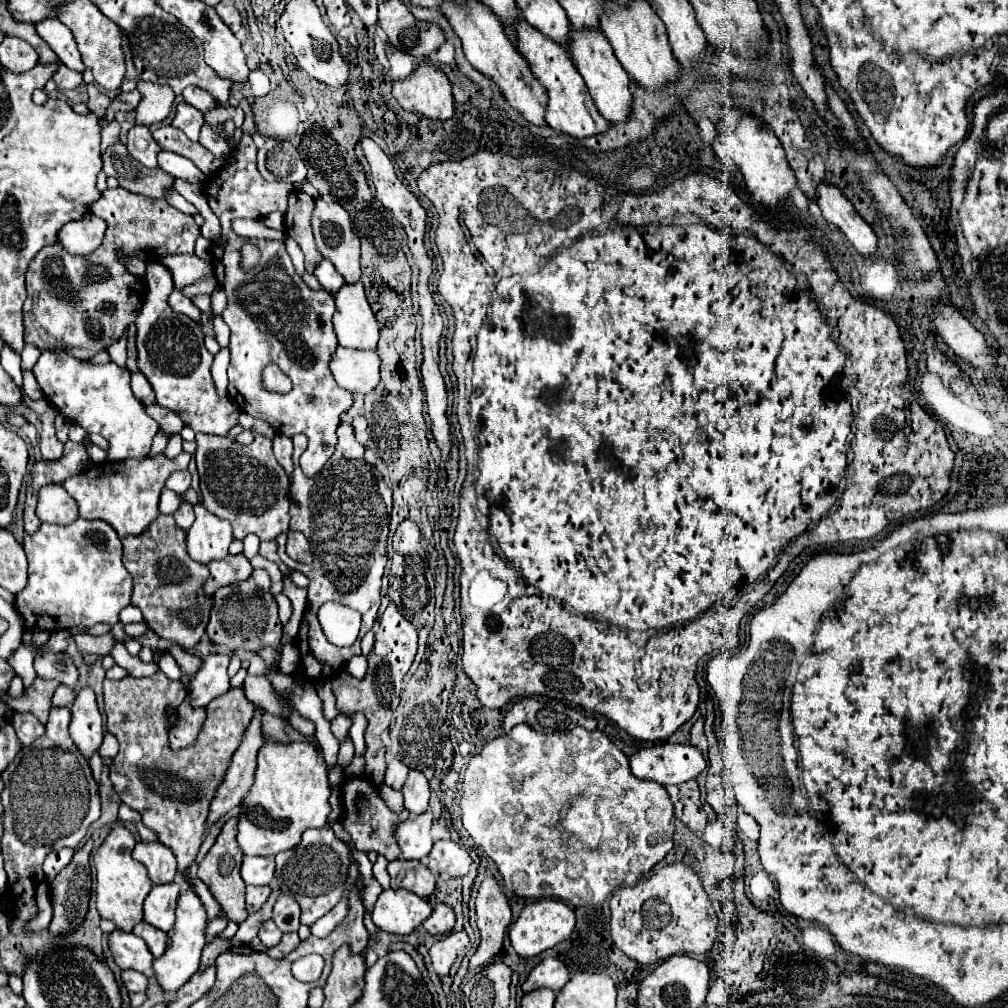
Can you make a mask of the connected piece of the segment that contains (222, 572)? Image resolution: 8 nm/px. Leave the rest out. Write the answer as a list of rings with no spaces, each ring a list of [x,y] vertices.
[[[244,553],[238,555],[226,555],[224,559],[214,559],[208,563],[210,577],[204,583],[204,593],[211,597],[216,589],[222,585],[228,585],[232,581],[244,581],[252,573],[250,559]]]

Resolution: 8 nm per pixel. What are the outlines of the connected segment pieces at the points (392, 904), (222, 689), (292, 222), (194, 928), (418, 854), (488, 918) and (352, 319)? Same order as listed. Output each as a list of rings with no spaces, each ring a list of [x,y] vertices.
[[[388,889],[380,893],[372,911],[372,921],[386,933],[408,935],[430,913],[432,907],[416,893],[410,893],[406,889]]]
[[[212,653],[204,659],[204,665],[196,673],[196,677],[190,681],[188,677],[182,677],[188,691],[192,691],[192,705],[194,707],[206,707],[216,697],[228,693],[230,689],[230,677],[226,673],[228,667],[228,653]]]
[[[292,191],[288,195],[288,213],[284,215],[286,233],[300,245],[302,253],[306,255],[306,273],[314,273],[318,263],[324,259],[312,235],[310,227],[312,211],[314,211],[314,199],[304,191]]]
[[[182,889],[180,897],[178,897],[178,907],[176,907],[176,923],[172,927],[172,931],[168,933],[168,945],[162,957],[154,959],[154,975],[158,985],[162,987],[164,993],[176,993],[198,969],[200,965],[200,953],[204,947],[204,925],[208,923],[206,911],[202,907],[200,897],[196,897],[196,893],[192,889]]]
[[[426,811],[426,813],[410,817],[396,829],[398,845],[400,845],[404,859],[426,859],[428,857],[428,853],[432,851],[430,827],[432,827],[432,813]]]
[[[486,877],[476,897],[476,923],[480,929],[480,945],[470,957],[472,969],[482,969],[500,951],[504,933],[512,923],[512,909],[502,893],[496,877]]]
[[[360,281],[354,285],[344,285],[336,293],[334,331],[342,347],[376,351],[380,329]]]

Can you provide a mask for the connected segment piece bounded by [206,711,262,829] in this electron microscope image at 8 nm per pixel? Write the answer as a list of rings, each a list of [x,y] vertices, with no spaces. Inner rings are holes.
[[[262,711],[254,713],[252,723],[248,725],[244,739],[240,747],[236,749],[230,767],[224,775],[222,785],[218,787],[212,803],[210,803],[210,813],[206,819],[206,829],[210,829],[220,817],[224,817],[230,809],[240,805],[244,793],[252,787],[254,781],[254,769],[256,769],[256,753],[262,745],[262,723],[260,723]]]

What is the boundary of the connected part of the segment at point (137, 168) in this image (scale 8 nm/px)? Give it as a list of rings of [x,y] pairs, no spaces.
[[[114,143],[102,153],[104,173],[108,177],[116,177],[120,187],[132,193],[148,195],[154,199],[164,197],[164,189],[172,187],[172,177],[162,169],[150,171],[140,161],[136,161],[124,143]]]

